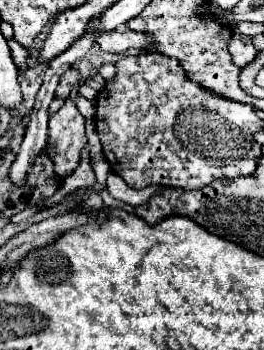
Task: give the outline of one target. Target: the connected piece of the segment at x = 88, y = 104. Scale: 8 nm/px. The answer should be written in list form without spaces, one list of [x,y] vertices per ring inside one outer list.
[[[81,93],[77,95],[77,99],[75,99],[75,105],[77,105],[79,113],[81,113],[85,119],[91,119],[91,117],[93,117],[93,109],[95,109],[95,103],[93,103],[93,101],[89,101],[89,99],[85,99]]]

